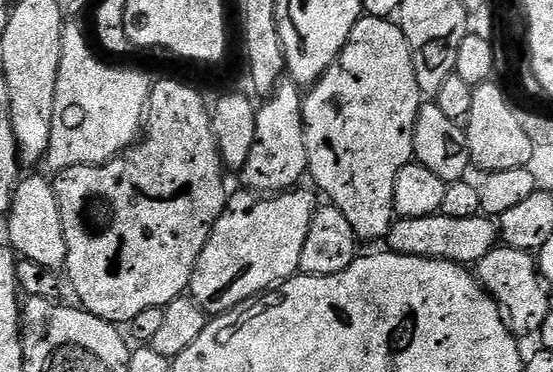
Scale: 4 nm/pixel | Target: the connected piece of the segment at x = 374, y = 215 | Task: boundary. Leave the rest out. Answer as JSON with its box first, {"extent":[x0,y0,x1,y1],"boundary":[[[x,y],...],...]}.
{"extent":[303,16,423,243],"boundary":[[[369,16],[358,19],[340,56],[303,97],[304,144],[308,148],[309,177],[314,177],[315,184],[330,197],[327,198],[329,205],[344,212],[348,224],[352,224],[352,232],[363,243],[385,239],[396,221],[396,176],[400,176],[400,168],[414,161],[414,129],[423,101],[420,84],[416,84],[410,45],[401,25],[390,18]]]}

